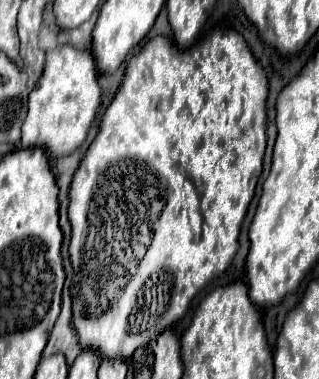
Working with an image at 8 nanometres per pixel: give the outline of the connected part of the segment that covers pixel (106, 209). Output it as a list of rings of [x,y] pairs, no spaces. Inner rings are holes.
[[[216,28],[204,38],[198,46],[192,46],[184,52],[172,48],[168,38],[156,36],[144,44],[144,48],[130,60],[124,82],[116,92],[112,104],[106,108],[102,116],[100,130],[90,144],[88,152],[84,154],[68,198],[68,218],[72,224],[72,240],[70,240],[70,260],[74,268],[72,278],[72,326],[78,334],[82,348],[92,348],[102,354],[102,358],[130,358],[134,350],[150,340],[154,340],[162,330],[168,330],[176,320],[184,316],[190,308],[192,298],[206,286],[208,280],[224,274],[230,266],[236,250],[238,250],[238,234],[248,210],[248,204],[254,196],[256,182],[262,174],[264,164],[264,150],[266,150],[266,96],[268,96],[268,80],[266,72],[250,52],[246,40],[230,28]],[[94,276],[96,284],[100,286],[100,298],[94,298]]]

